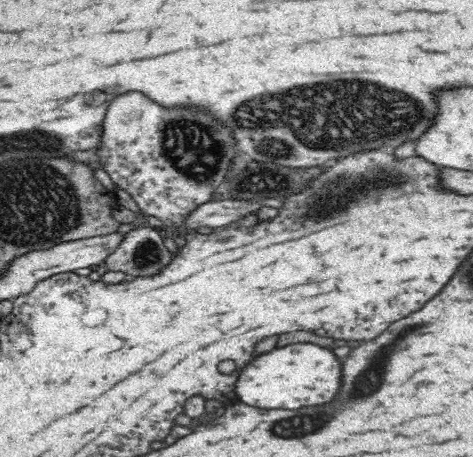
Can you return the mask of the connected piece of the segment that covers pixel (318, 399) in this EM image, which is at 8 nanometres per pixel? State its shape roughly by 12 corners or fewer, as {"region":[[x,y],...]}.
{"region":[[316,344],[254,356],[234,392],[254,408],[328,402],[340,362]]}

